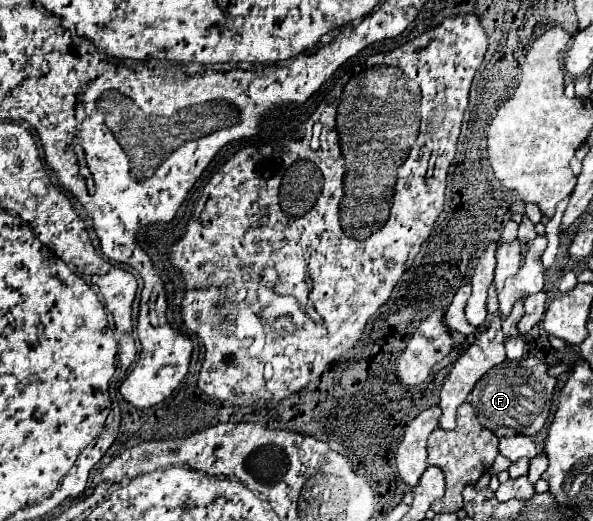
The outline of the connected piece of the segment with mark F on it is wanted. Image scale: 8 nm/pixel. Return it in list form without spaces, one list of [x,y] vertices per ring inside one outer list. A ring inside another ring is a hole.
[[[522,358],[522,360],[504,360],[502,364],[488,370],[468,394],[466,402],[474,408],[480,424],[502,436],[536,436],[548,422],[552,408],[552,394],[556,390],[558,378],[548,374],[548,362],[540,358]]]

